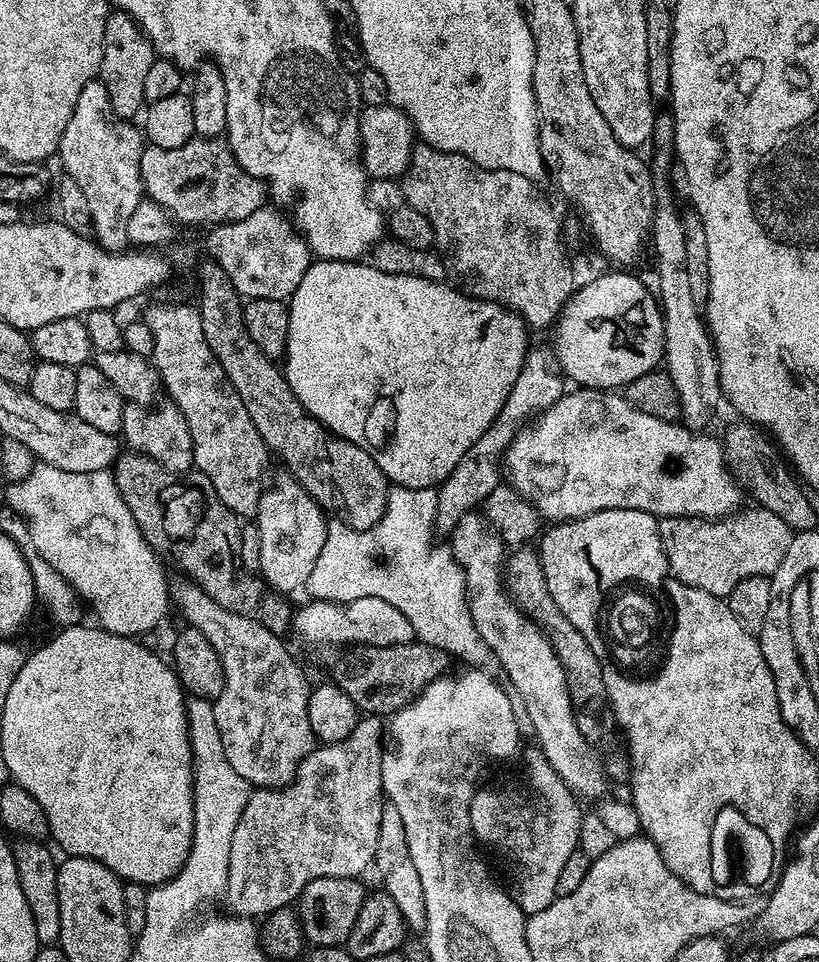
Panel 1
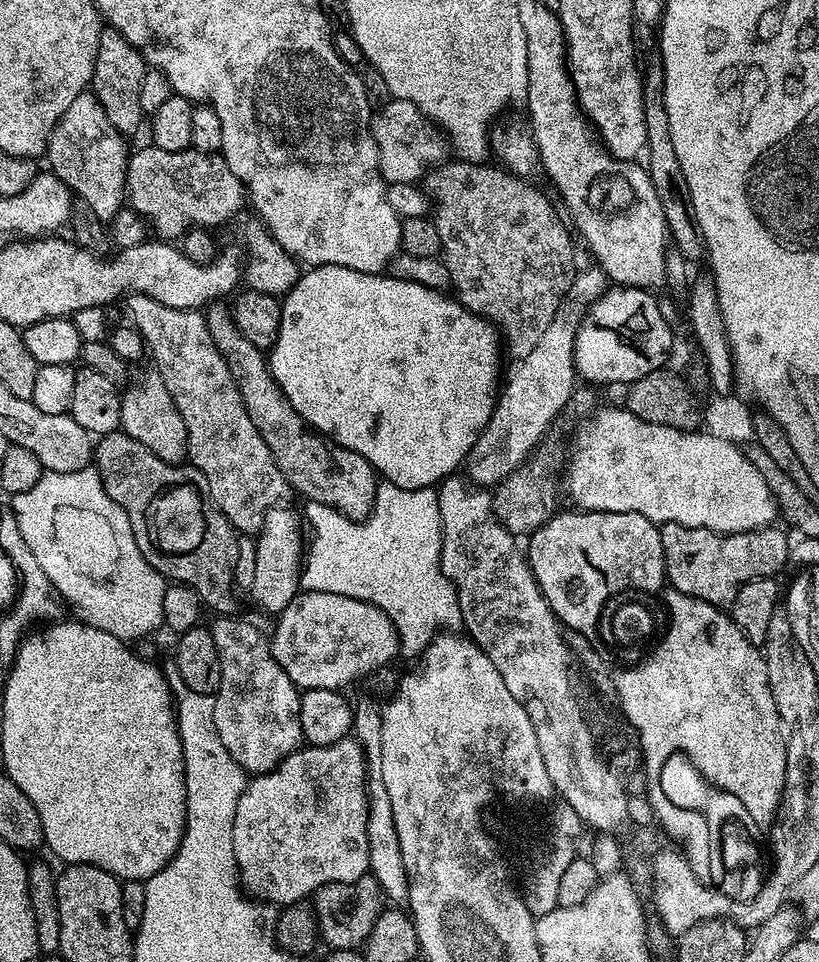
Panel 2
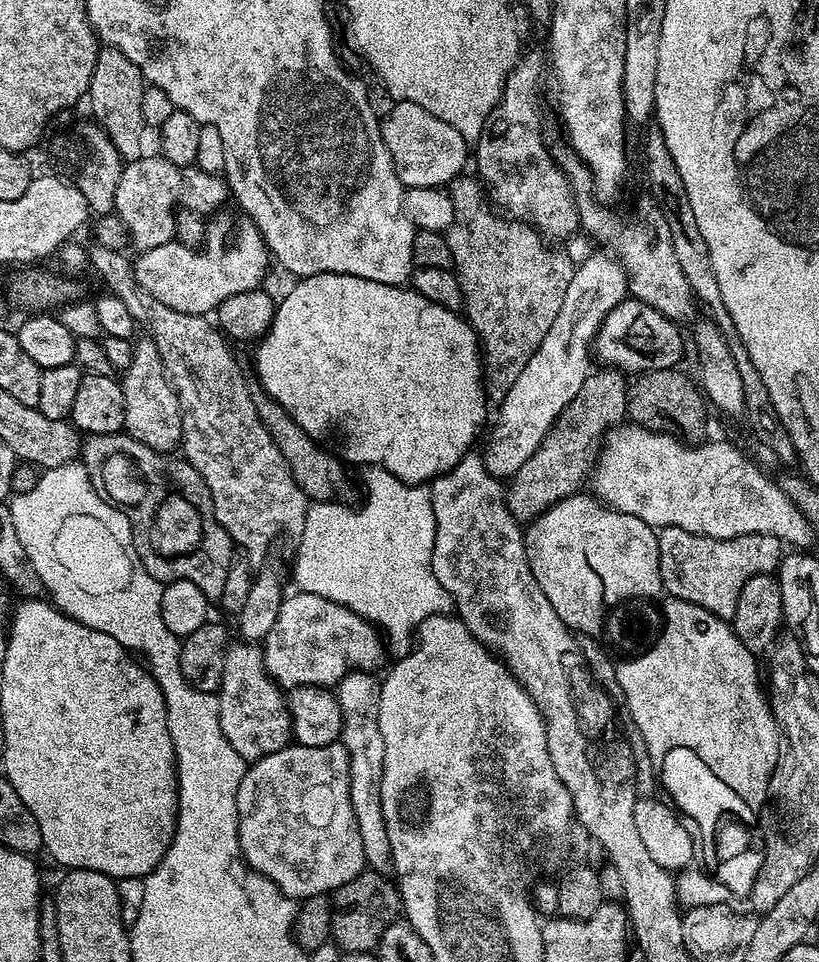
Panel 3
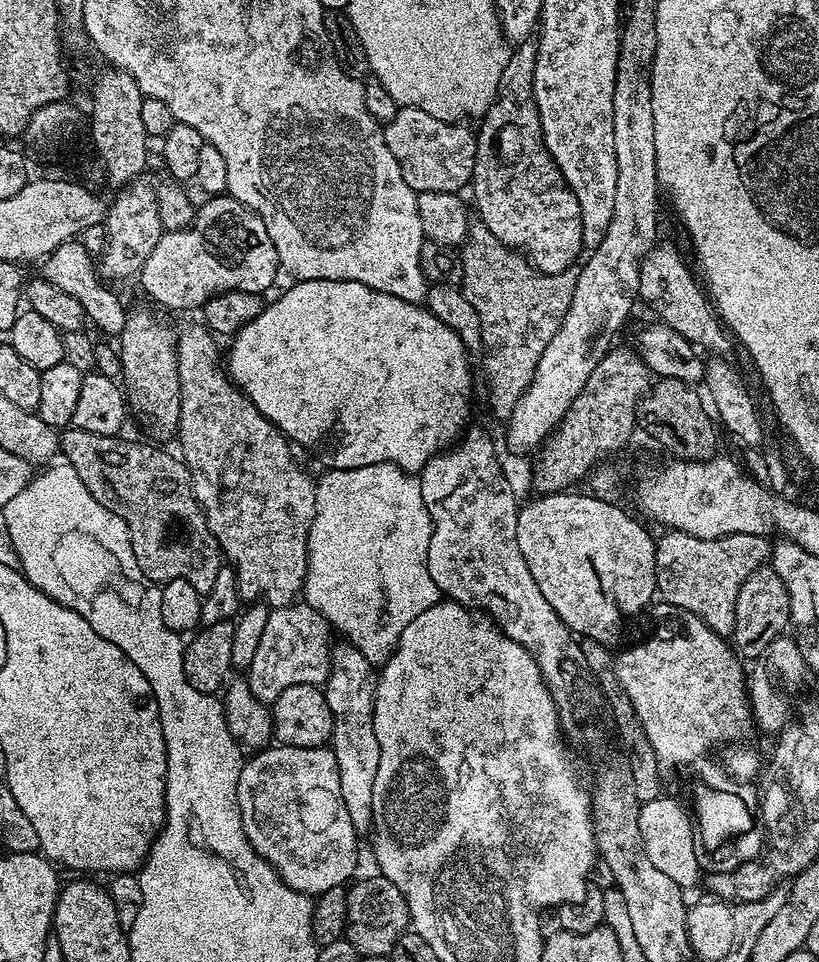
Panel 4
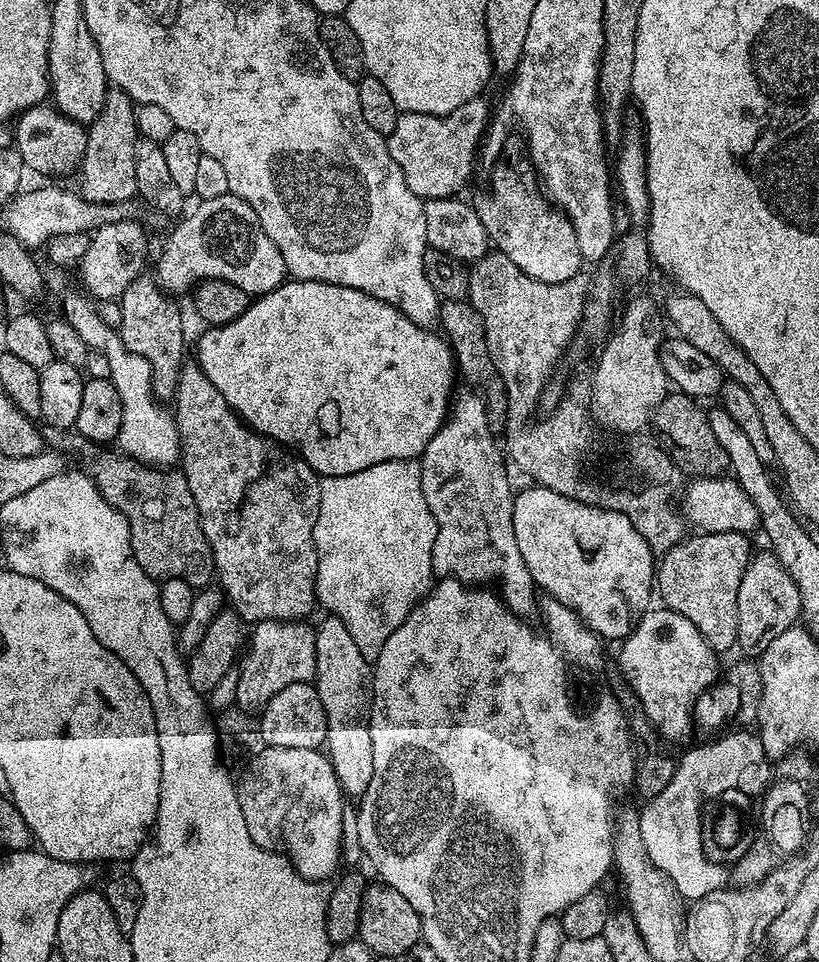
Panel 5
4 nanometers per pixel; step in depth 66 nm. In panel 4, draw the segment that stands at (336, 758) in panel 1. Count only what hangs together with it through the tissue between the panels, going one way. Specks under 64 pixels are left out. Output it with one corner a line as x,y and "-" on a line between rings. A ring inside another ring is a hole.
280,744
279,746
269,746
249,756
252,757
249,760
247,757
240,766
238,810
242,814
242,826
246,830
246,838
250,842
250,846
261,858
270,862
270,866
286,882
286,886
290,886
294,890
315,898
331,888
344,888
357,875
355,872
358,834
354,830
354,822
350,822
350,813
346,811
346,802
342,802
342,782
338,778
338,762
334,758
331,747
295,748
289,744

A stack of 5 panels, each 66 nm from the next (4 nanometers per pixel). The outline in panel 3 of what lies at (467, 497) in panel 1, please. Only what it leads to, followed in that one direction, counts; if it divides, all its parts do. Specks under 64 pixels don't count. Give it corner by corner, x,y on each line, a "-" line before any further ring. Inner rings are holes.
608,250
592,252
584,261
579,261
566,289
566,298
562,298
562,310
554,318
542,346
534,350
526,370
518,376
518,382
510,386
510,394
498,405
500,412
496,416
496,425
492,428
492,437
482,449
484,465
490,474
501,478
511,478
516,471
542,446
542,438
554,426
558,414
570,406
574,394
582,390
582,382
594,368
594,345
602,322
621,302
629,299
626,270
615,255

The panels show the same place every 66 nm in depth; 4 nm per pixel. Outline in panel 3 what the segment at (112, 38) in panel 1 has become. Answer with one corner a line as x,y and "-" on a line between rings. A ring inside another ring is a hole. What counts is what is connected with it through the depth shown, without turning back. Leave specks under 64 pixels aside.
105,45
97,51
86,104
92,107
91,119
103,128
110,142
114,142
121,161
124,162
137,160
146,152
144,148
146,125
142,118
142,94
145,87
144,76
138,70
138,66
134,66
134,62
126,58
126,54
122,54
112,45

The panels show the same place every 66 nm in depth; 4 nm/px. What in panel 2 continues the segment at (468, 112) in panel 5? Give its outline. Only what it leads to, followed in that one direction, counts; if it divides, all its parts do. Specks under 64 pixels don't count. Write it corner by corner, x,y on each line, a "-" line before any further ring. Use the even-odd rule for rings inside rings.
393,99
385,108
379,109
372,118
372,133
380,147
380,173
388,184
416,184
423,181
426,173
445,163
446,140
439,128
409,100

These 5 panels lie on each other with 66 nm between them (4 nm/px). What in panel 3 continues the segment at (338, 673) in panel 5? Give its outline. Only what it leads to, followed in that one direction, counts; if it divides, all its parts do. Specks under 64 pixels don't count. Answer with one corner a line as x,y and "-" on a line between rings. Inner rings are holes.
348,672
340,679
340,683
335,685
334,691
338,698
338,706
342,710
342,730
340,731
339,743
344,745
348,755
348,777
350,778
350,806
354,806
354,818
358,822
358,834
362,834
362,854
364,863
373,872
388,874
392,872
392,851
390,850
390,838
386,834
386,818
382,818
382,770
384,769
384,747
382,746
382,730
378,730
378,702
380,701
379,679
375,680
372,672

